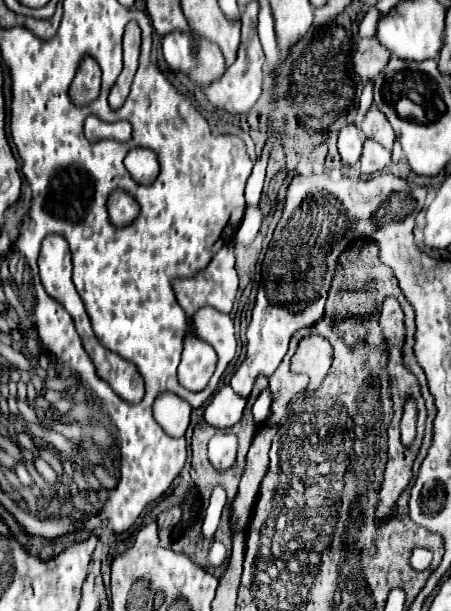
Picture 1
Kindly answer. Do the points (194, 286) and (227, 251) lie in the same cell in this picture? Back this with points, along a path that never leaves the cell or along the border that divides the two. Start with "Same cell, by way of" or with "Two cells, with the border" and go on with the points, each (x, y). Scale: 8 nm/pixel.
Same cell, by way of (208, 271)

